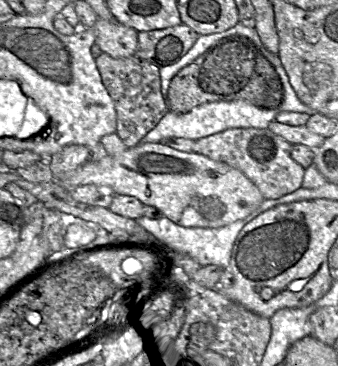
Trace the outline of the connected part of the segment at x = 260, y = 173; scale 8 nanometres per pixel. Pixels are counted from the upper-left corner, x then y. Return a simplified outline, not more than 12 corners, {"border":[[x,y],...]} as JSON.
{"border":[[232,128],[193,152],[239,170],[264,200],[302,187],[290,143],[268,128]]}

